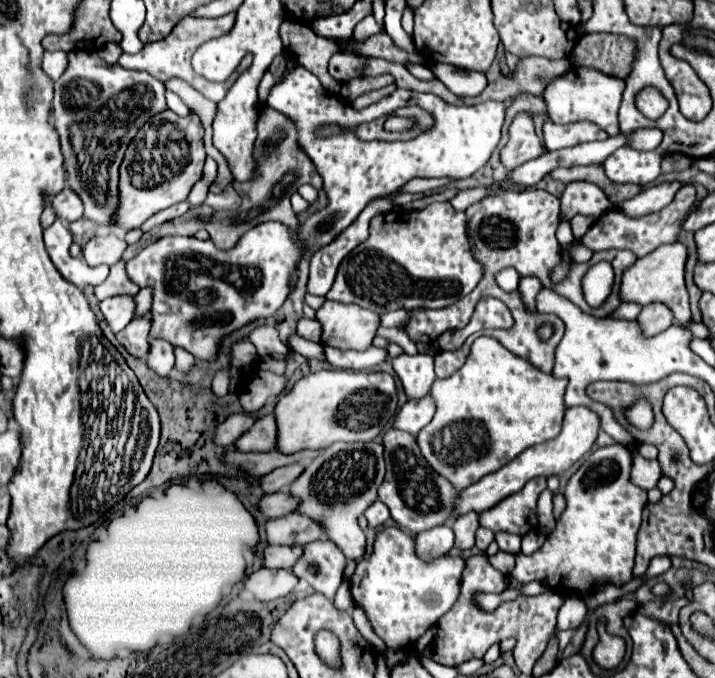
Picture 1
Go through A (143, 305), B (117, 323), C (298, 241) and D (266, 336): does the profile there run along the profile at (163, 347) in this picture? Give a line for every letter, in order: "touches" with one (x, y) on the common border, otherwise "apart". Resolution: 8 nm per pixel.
A: apart
B: apart
C: touches (165, 340)
D: apart

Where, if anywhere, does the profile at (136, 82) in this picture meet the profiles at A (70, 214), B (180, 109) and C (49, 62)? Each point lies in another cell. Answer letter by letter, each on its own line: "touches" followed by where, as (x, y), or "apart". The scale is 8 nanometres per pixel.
A: touches (79, 198)
B: touches (165, 98)
C: touches (65, 68)

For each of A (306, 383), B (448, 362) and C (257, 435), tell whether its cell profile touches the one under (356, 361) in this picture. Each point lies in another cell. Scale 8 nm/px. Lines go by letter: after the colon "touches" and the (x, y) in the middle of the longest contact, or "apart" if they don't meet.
A: touches (352, 370)
B: apart
C: apart

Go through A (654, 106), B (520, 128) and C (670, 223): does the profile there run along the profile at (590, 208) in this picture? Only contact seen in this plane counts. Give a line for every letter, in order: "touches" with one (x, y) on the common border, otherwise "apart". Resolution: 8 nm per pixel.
A: apart
B: apart
C: touches (604, 214)

